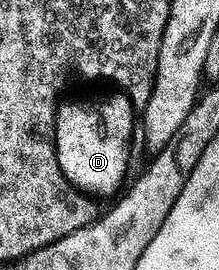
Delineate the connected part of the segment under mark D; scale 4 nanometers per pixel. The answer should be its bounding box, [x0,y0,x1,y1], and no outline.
[56,94,138,197]

